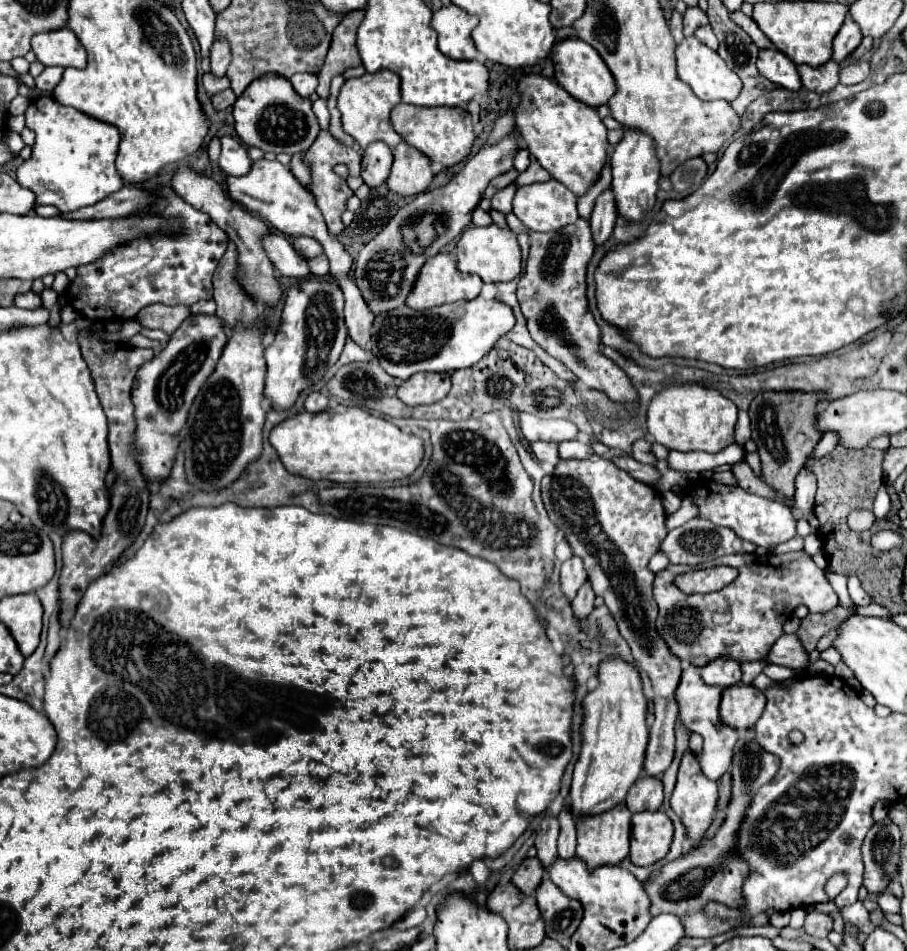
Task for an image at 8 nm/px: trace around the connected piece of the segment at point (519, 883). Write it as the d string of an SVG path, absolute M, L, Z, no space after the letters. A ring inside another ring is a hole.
M526 858L526 860L518 866L518 870L514 872L512 882L516 884L516 888L518 888L520 892L524 892L526 896L532 896L532 894L536 892L538 884L542 882L542 876L544 876L544 872L542 872L540 860L538 860L538 858Z

